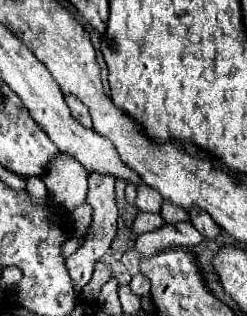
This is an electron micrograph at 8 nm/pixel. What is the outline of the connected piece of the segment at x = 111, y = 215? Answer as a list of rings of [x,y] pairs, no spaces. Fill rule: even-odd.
[[[89,173],[89,193],[87,193],[87,201],[91,203],[93,207],[93,223],[89,227],[89,237],[87,241],[79,247],[77,253],[73,253],[69,259],[67,259],[67,269],[71,273],[71,279],[73,279],[73,285],[75,285],[75,291],[81,293],[83,285],[89,283],[91,279],[91,273],[95,269],[95,263],[107,253],[107,249],[111,247],[111,241],[117,233],[117,205],[115,205],[115,191],[113,191],[113,175],[97,175],[97,173]]]

